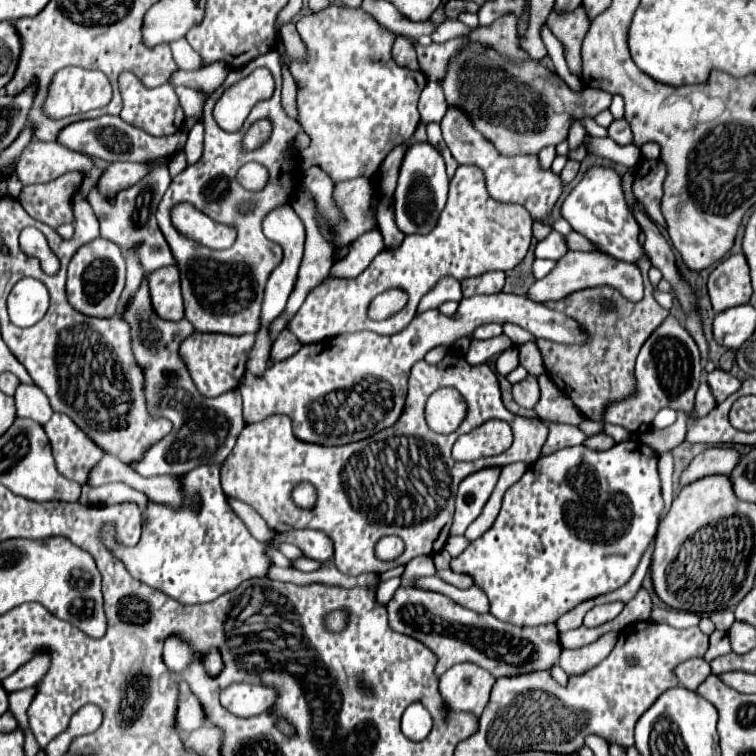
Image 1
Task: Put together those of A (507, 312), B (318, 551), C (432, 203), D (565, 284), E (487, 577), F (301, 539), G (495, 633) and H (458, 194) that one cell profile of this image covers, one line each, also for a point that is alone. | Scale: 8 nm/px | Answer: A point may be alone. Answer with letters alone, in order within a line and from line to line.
A
B F
C
D
E
G
H

